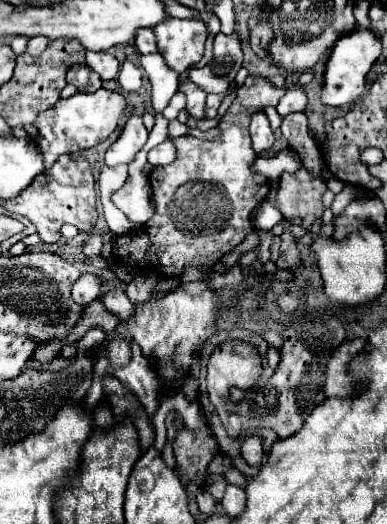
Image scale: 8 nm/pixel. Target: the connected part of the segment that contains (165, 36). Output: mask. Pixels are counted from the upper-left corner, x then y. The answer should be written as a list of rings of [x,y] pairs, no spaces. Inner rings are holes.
[[[167,18],[155,28],[157,50],[165,64],[183,74],[187,68],[195,66],[203,56],[203,46],[207,40],[207,28],[203,20],[195,18]]]

